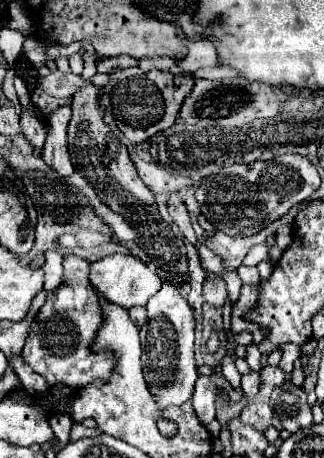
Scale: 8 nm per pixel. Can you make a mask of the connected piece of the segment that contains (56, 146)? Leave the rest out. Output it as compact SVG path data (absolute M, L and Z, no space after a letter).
M60 105L48 115L48 137L42 149L42 157L48 165L52 165L62 177L72 175L74 167L68 155L68 145L66 145L66 127L70 121L70 107Z

